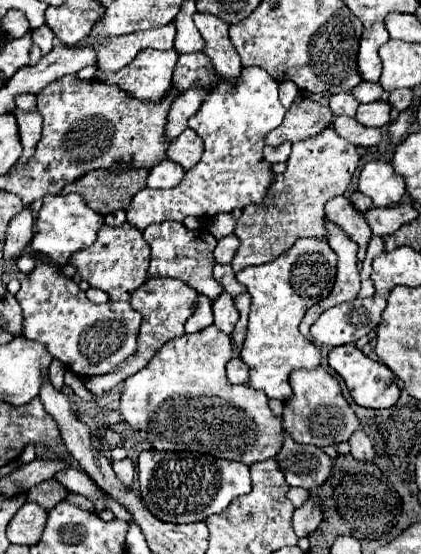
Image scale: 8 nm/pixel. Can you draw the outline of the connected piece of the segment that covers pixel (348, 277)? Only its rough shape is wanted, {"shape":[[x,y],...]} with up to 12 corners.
{"shape":[[327,223],[327,243],[337,253],[337,281],[327,299],[313,305],[299,331],[329,307],[359,293],[357,243]]}

